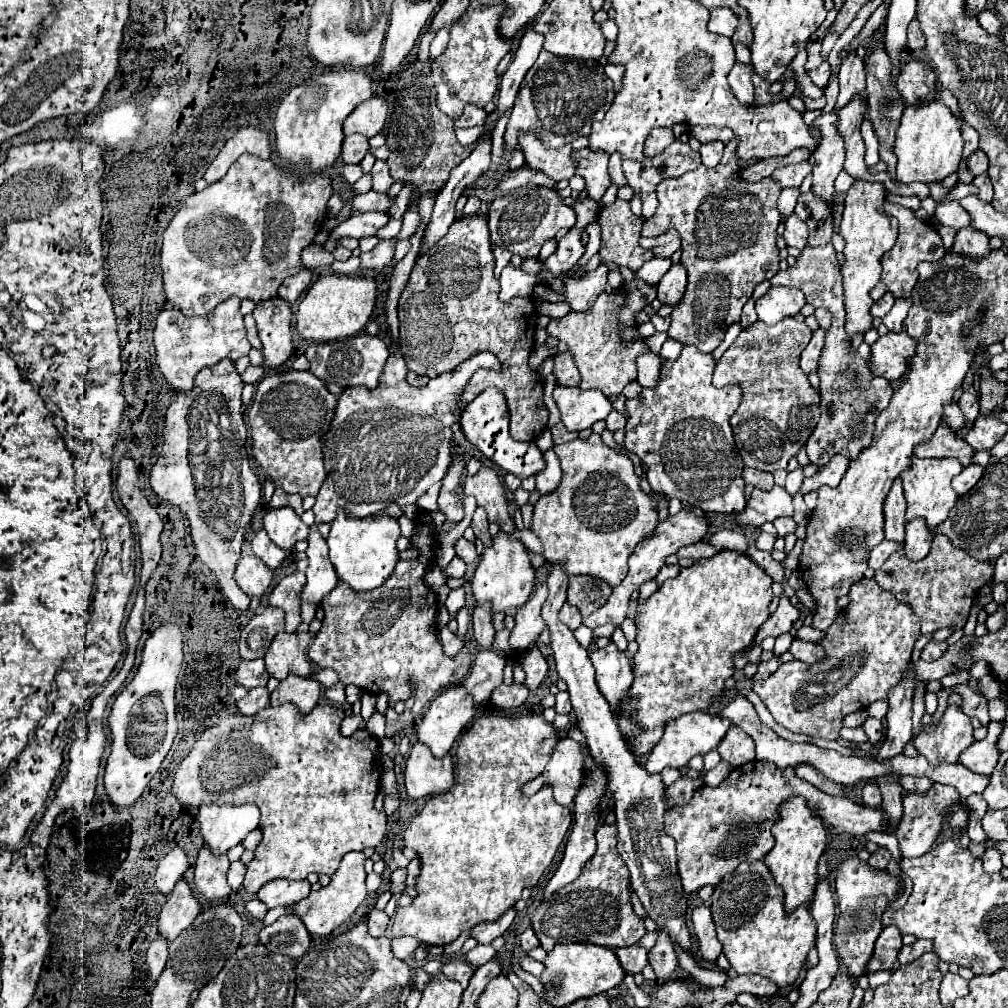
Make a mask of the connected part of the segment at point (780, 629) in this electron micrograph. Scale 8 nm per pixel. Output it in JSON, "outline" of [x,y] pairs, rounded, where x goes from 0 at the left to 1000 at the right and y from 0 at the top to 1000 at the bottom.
{"outline":[[[775,591],[775,597],[773,597],[771,607],[767,611],[763,611],[763,615],[755,621],[755,625],[749,631],[749,637],[755,639],[761,631],[771,633],[773,629],[783,627],[787,623],[787,619],[789,619],[791,613],[793,613],[793,607],[789,605],[789,601],[779,591]]]}

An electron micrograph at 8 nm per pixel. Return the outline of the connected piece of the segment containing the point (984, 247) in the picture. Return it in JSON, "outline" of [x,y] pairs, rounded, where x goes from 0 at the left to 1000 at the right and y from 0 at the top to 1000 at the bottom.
{"outline":[[[953,226],[947,234],[947,242],[945,248],[949,252],[955,254],[965,254],[969,258],[973,258],[973,254],[979,254],[983,250],[981,246],[981,234],[977,234],[977,230],[971,230],[967,226]]]}

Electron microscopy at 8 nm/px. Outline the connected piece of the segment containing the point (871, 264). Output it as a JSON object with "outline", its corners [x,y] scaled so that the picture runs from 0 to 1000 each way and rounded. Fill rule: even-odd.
{"outline":[[[848,179],[838,194],[838,210],[832,224],[832,232],[838,236],[838,260],[834,262],[836,272],[836,286],[838,286],[838,308],[840,308],[840,321],[838,327],[842,333],[850,329],[860,329],[866,325],[864,313],[864,294],[862,288],[872,280],[874,274],[874,254],[886,246],[890,238],[890,218],[880,214],[876,208],[878,200],[878,185],[874,181],[862,179]]]}

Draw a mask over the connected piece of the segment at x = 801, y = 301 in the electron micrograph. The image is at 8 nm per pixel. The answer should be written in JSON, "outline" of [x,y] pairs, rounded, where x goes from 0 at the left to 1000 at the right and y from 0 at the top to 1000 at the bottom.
{"outline":[[[769,284],[763,286],[763,290],[755,298],[751,298],[751,313],[755,319],[767,323],[781,313],[793,312],[797,304],[799,304],[799,294],[795,288]]]}

